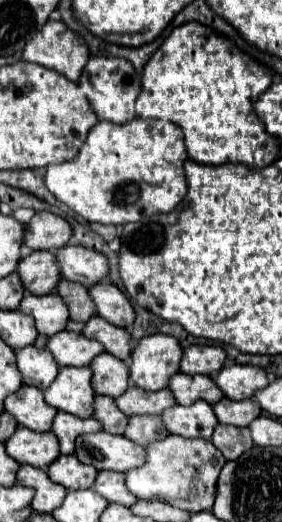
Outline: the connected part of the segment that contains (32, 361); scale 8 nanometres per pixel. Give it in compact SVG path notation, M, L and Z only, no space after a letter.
M30 345L18 349L16 357L18 357L18 369L26 385L46 389L58 375L58 363L54 361L54 357L50 357L50 353L46 353L46 349Z

